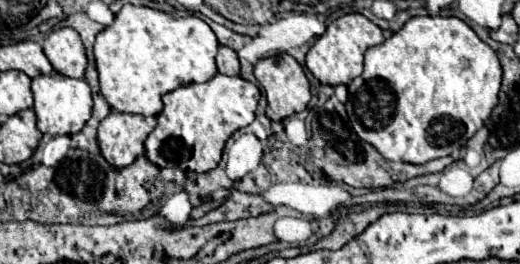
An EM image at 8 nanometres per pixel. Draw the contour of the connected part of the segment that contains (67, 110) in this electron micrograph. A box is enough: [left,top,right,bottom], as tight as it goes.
[32,71,92,135]

